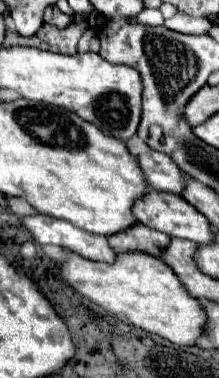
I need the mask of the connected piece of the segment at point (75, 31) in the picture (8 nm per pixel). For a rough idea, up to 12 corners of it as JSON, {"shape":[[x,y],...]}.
{"shape":[[71,23],[67,29],[43,25],[39,37],[55,51],[77,53],[77,41],[87,23]]}

